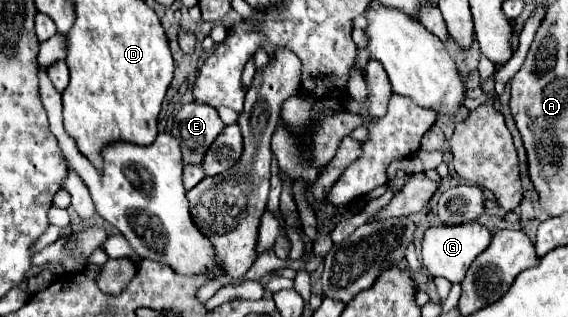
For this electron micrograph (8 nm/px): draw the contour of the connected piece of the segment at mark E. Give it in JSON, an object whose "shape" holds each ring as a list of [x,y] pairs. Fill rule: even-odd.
{"shape":[[[198,101],[184,105],[170,129],[170,133],[180,143],[184,165],[200,165],[208,147],[214,143],[224,127],[226,125],[222,123],[214,107]]]}

